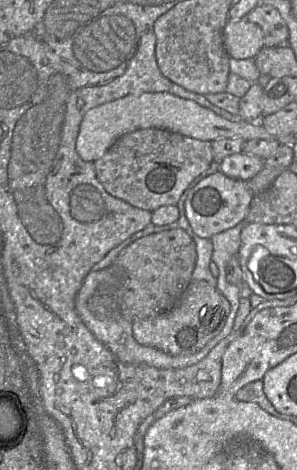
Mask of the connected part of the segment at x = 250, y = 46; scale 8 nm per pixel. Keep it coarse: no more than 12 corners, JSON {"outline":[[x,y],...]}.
{"outline":[[229,19],[223,41],[229,57],[254,59],[264,47],[262,29]]}

